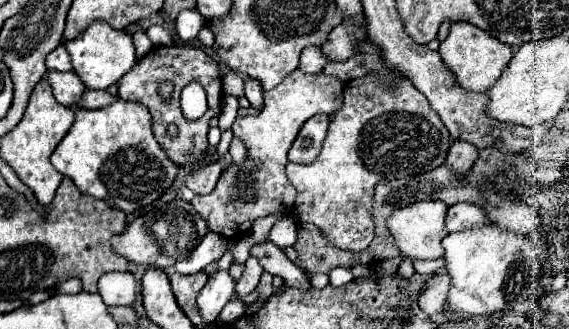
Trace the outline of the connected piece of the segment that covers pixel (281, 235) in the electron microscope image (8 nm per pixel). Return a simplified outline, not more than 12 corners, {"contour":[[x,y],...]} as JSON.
{"contour":[[292,218],[278,220],[270,236],[280,248],[298,240],[298,226]]}

